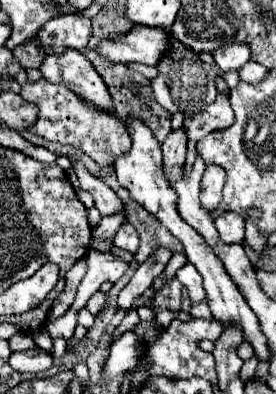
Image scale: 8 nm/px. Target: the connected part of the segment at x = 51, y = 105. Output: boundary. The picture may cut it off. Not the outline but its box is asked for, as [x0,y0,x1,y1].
[20,70,130,164]

